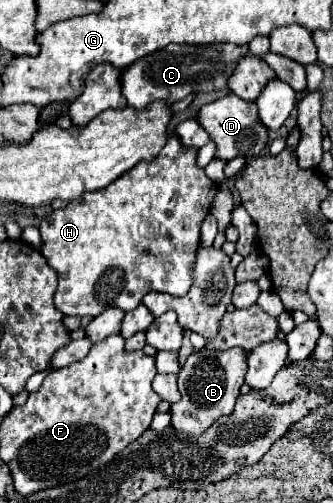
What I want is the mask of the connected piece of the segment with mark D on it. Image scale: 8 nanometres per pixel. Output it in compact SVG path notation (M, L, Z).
M227 94L227 96L223 96L211 104L201 106L201 110L197 114L197 122L205 128L209 138L215 142L215 146L217 146L215 158L225 160L225 162L231 158L237 158L237 156L251 160L251 158L259 156L267 144L267 130L261 124L261 120L257 118L255 102L241 100L235 94Z

